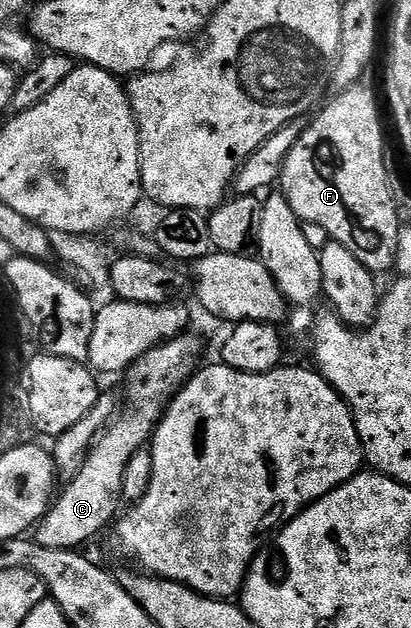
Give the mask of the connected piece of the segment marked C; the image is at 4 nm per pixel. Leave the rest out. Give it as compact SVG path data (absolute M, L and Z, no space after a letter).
M186 331L170 341L161 342L129 366L123 408L97 434L83 467L68 478L69 486L56 494L45 516L35 526L35 540L43 547L76 550L84 541L103 532L109 520L111 525L118 516L117 504L123 501L123 471L127 471L131 455L150 444L157 422L165 416L171 398L190 376L189 364L201 353L200 339L192 337L191 333Z

